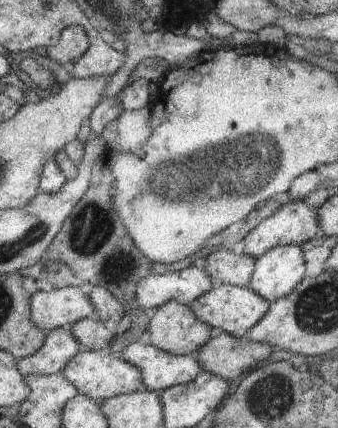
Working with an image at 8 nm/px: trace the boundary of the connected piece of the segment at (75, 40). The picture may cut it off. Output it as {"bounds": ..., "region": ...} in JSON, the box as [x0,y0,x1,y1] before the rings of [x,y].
{"bounds":[36,26,90,65],"region":[[[79,26],[66,27],[62,31],[59,43],[52,46],[41,46],[36,51],[40,56],[56,60],[61,65],[77,62],[82,55],[87,53],[90,46],[90,39],[87,32]]]}

